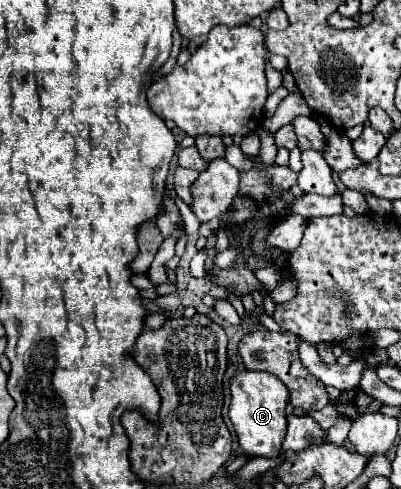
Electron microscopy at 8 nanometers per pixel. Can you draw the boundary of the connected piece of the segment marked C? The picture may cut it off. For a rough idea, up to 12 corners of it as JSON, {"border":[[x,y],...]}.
{"border":[[269,372],[231,378],[229,420],[247,456],[273,458],[289,392]]}

